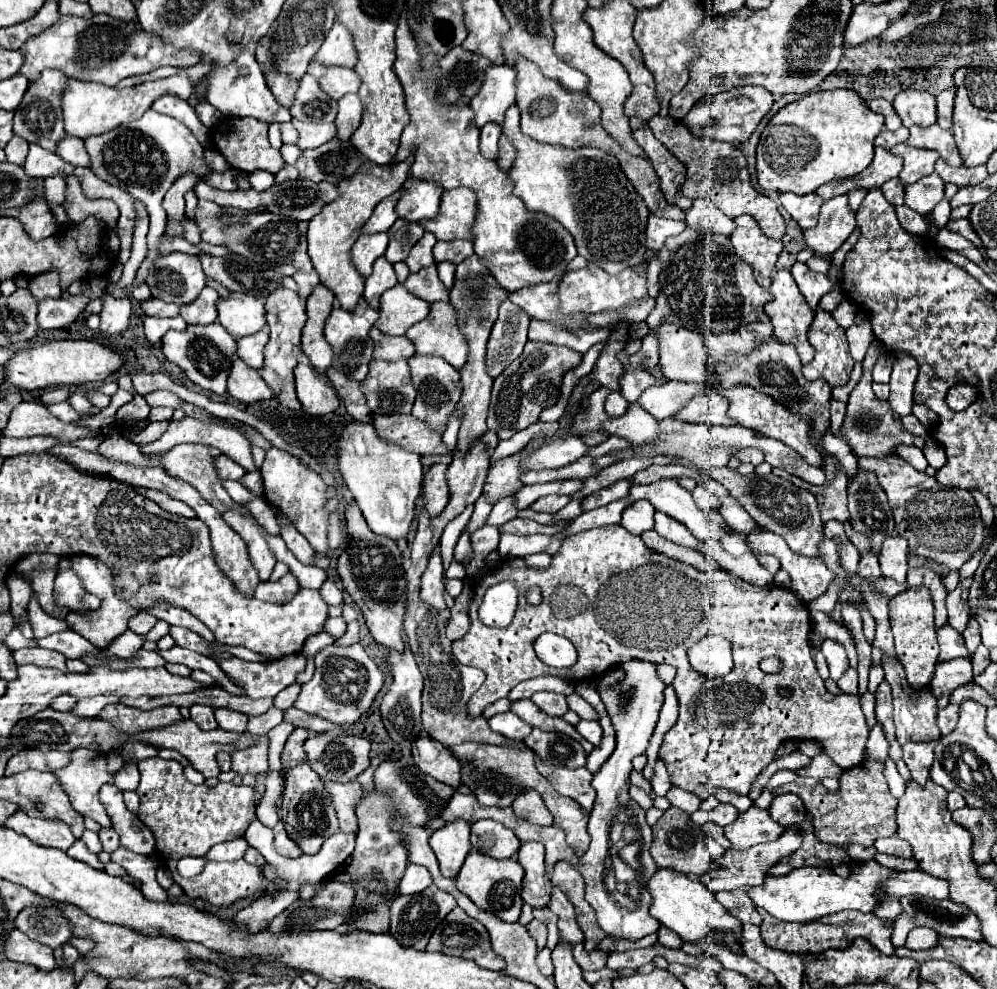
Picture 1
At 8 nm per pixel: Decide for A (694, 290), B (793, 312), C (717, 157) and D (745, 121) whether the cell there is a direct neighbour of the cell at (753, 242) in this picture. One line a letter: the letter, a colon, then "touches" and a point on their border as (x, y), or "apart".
A: touches (748, 265)
B: touches (771, 281)
C: touches (758, 225)
D: apart

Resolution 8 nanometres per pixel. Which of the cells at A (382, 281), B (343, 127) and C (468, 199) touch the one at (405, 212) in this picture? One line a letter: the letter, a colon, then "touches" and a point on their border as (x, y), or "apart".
A: apart
B: apart
C: touches (437, 211)

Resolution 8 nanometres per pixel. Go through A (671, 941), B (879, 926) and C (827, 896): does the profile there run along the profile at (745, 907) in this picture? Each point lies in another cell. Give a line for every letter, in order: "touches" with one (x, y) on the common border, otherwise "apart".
A: apart
B: touches (760, 915)
C: touches (750, 898)

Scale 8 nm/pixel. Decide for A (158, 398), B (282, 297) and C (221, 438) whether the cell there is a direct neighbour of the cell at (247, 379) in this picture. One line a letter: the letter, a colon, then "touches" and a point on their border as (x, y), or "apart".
A: apart
B: touches (266, 383)
C: apart

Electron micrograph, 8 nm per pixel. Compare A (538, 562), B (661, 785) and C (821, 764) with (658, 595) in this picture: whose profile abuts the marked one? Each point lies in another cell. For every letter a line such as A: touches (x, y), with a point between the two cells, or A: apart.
A: touches (537, 568)
B: touches (667, 771)
C: touches (833, 760)

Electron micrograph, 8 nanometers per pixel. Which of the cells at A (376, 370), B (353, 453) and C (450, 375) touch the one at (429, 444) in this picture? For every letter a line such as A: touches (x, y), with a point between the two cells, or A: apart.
A: touches (391, 414)
B: touches (393, 444)
C: touches (426, 423)

